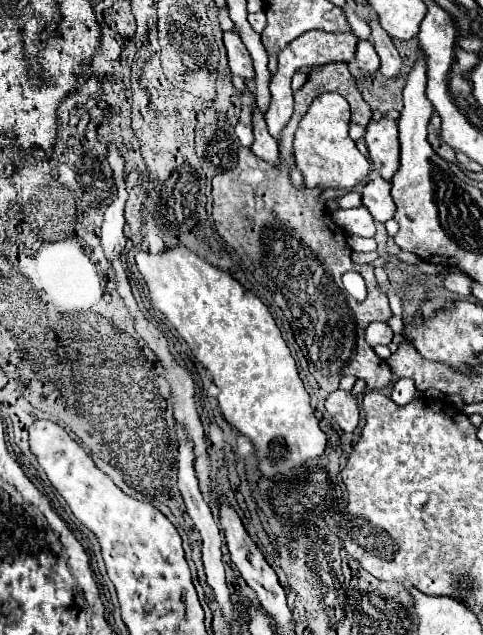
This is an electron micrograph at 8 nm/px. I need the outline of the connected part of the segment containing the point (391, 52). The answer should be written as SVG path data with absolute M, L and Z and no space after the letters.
M372 17L370 27L372 27L372 41L374 41L374 47L376 47L378 57L380 57L380 69L378 69L378 71L380 71L386 79L398 77L398 73L402 71L402 65L404 65L404 61L402 61L398 49L394 47L392 39L384 33L384 29L380 27L380 23L378 23L376 17Z

